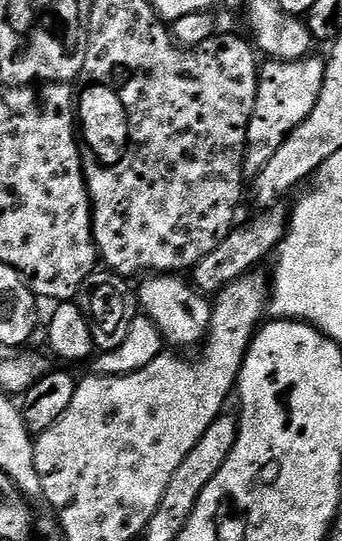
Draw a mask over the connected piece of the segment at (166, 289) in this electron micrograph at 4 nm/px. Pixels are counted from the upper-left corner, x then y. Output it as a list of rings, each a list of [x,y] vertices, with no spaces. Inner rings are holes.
[[[152,274],[138,284],[138,308],[149,316],[164,336],[165,345],[176,350],[203,345],[212,325],[213,301],[180,274]]]

